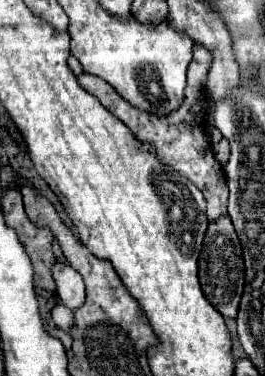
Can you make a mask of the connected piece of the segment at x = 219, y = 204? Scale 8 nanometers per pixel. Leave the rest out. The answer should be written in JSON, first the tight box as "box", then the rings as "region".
{"box":[77,44,227,222],"region":[[[195,44],[193,46],[193,62],[189,64],[189,72],[187,72],[187,88],[185,88],[185,102],[179,110],[175,110],[173,114],[165,116],[165,118],[155,118],[153,114],[141,112],[135,106],[131,106],[127,100],[123,100],[105,80],[93,76],[93,74],[79,74],[77,82],[89,92],[93,94],[111,114],[115,114],[119,120],[123,120],[123,124],[135,134],[135,138],[143,144],[151,144],[155,156],[159,160],[163,160],[163,164],[169,164],[171,168],[175,168],[175,172],[187,176],[187,180],[191,184],[195,184],[205,200],[207,200],[207,218],[209,222],[215,222],[221,216],[227,216],[227,182],[225,182],[225,172],[221,170],[223,166],[215,160],[211,144],[205,138],[205,122],[201,122],[201,98],[207,98],[205,94],[205,80],[207,80],[207,70],[211,66],[211,54],[207,52],[207,48]]]}

